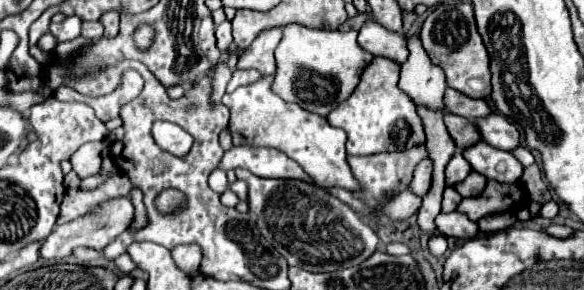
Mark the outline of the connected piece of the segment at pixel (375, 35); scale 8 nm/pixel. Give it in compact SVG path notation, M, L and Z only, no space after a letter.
M372 17L366 19L362 29L358 31L358 43L362 49L370 51L376 57L386 57L402 65L408 57L406 47L406 35L404 33L392 33L378 25Z

